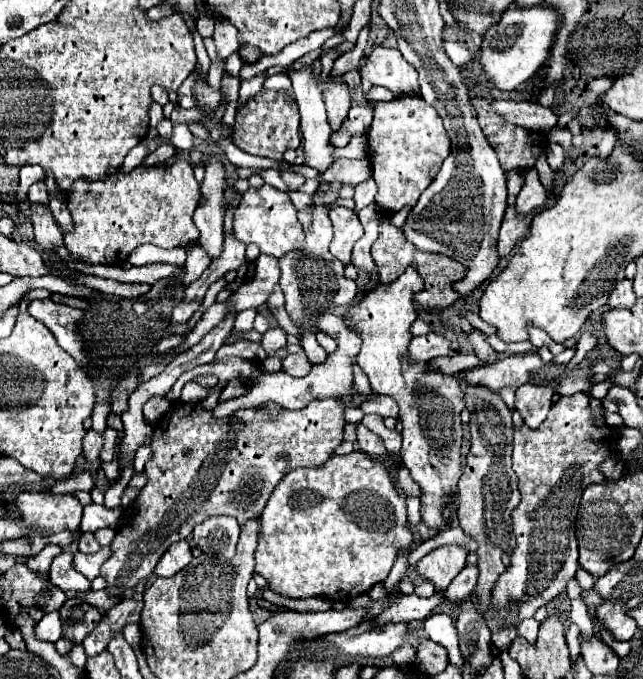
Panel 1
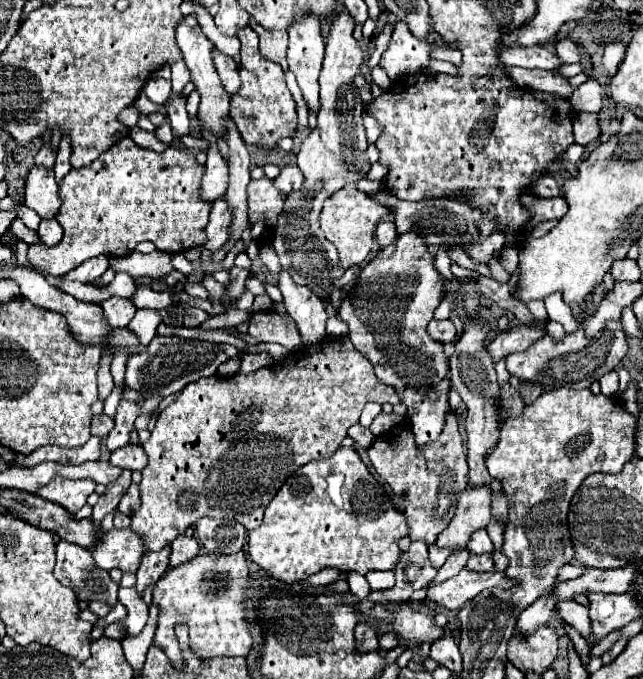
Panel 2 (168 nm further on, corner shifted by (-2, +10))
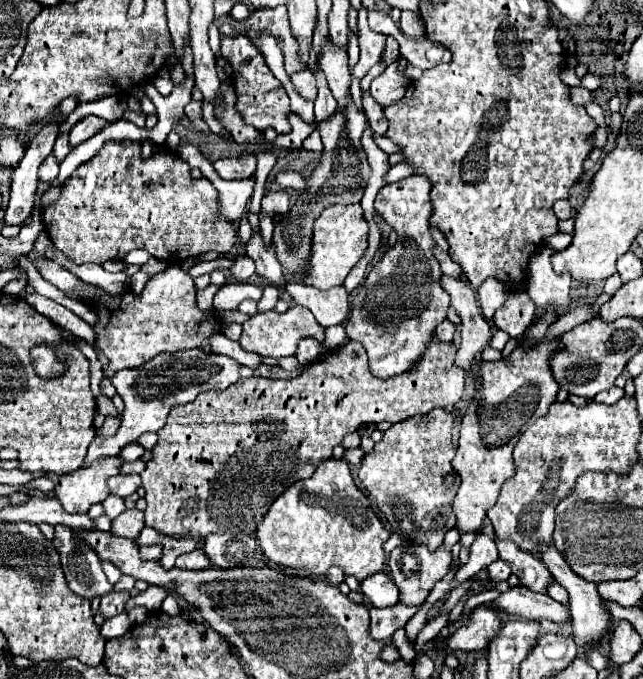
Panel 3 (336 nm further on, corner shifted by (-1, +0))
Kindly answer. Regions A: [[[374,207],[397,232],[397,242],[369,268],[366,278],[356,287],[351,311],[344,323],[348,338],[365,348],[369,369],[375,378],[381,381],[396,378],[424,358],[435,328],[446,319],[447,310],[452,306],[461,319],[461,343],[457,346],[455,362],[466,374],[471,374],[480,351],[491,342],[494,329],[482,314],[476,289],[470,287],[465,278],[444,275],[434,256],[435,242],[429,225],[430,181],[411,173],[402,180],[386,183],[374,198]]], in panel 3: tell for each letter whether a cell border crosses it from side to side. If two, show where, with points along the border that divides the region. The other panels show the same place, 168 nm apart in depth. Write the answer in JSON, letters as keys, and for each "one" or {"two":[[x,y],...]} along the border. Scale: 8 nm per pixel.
{"A":{"two":[[444,275],[441,278],[440,285],[448,294],[450,305]]}}

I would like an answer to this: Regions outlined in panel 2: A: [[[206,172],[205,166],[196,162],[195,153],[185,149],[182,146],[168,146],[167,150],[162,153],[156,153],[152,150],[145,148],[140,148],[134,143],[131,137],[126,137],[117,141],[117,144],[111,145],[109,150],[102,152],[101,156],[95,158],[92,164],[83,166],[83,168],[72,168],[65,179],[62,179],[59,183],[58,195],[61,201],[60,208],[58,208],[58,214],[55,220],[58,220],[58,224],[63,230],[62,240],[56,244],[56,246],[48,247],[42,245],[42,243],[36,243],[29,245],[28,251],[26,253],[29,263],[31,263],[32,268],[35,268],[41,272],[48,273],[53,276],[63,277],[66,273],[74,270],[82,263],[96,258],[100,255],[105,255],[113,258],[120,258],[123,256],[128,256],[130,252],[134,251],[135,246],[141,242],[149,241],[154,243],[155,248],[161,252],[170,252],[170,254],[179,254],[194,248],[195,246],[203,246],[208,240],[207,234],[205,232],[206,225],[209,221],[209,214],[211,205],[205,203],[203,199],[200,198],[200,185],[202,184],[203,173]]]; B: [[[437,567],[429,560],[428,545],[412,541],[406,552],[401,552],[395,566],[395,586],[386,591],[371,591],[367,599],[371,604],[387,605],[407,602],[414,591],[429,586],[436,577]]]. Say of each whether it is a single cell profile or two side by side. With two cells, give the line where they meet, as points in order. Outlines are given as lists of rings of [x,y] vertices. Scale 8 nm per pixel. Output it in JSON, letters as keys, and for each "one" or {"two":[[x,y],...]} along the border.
{"A":"one","B":"one"}

